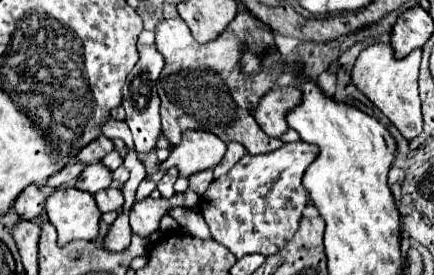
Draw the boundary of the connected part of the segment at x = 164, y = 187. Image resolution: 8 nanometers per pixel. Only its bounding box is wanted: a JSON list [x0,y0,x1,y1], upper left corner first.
[158,169,178,199]

